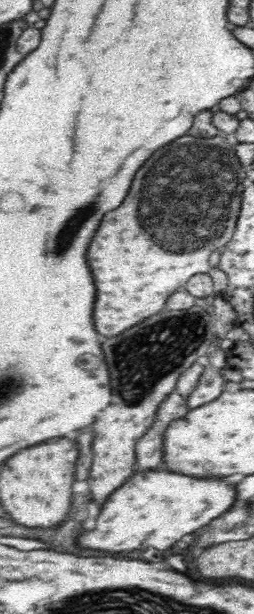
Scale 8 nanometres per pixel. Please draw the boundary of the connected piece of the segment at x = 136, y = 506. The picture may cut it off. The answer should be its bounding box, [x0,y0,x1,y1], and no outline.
[76,470,234,552]

